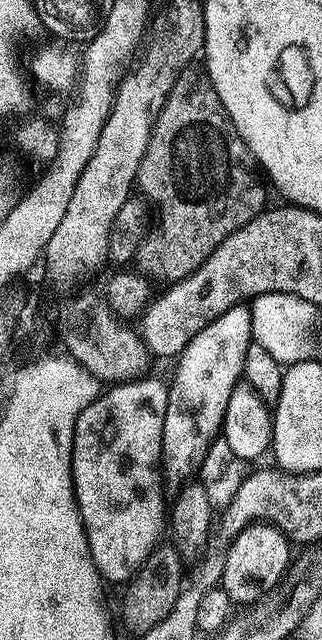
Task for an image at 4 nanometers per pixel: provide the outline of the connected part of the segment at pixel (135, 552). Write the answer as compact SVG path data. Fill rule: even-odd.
M144 375L137 381L125 381L115 383L111 389L100 395L81 415L75 420L75 430L73 431L73 443L71 444L71 482L75 485L75 506L79 509L79 518L83 524L83 530L87 533L87 543L93 563L97 567L100 578L107 581L130 582L131 578L139 572L141 566L147 561L147 556L160 544L161 538L165 533L165 501L159 494L161 490L161 458L163 455L163 428L165 427L165 411L167 410L167 390L166 384L162 385L157 378L152 375Z

